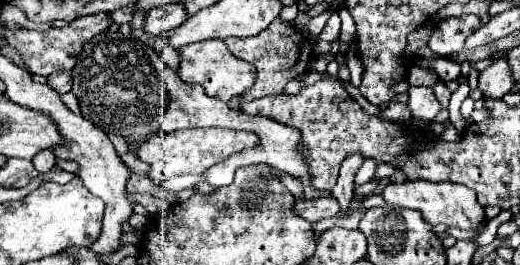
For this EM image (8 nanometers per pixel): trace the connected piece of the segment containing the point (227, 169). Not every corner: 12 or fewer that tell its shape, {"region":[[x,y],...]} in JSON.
{"region":[[118,31],[76,63],[84,119],[130,147],[158,129],[252,131],[260,143],[210,167],[268,163],[312,185],[300,135],[188,87]]}

